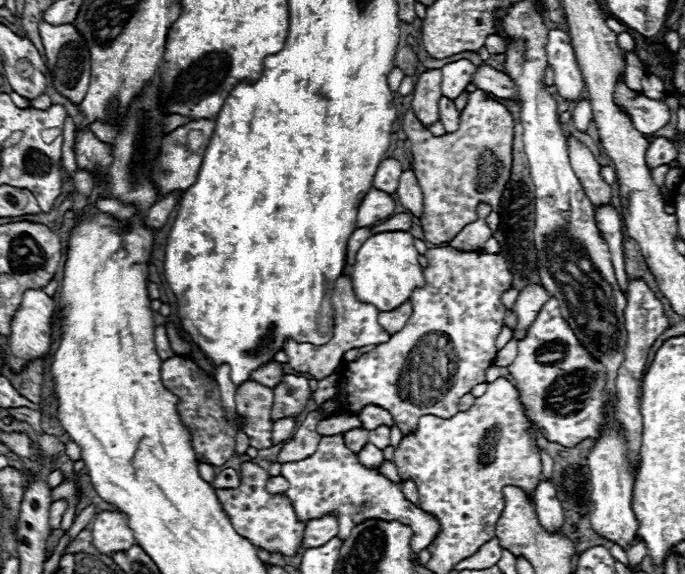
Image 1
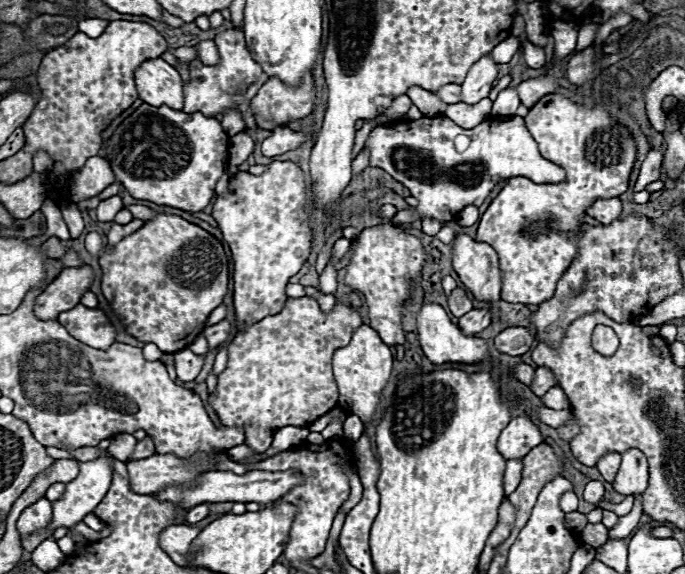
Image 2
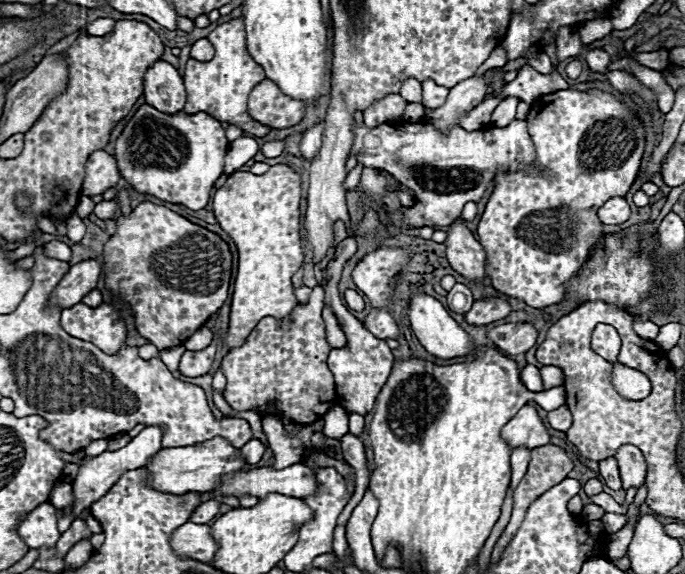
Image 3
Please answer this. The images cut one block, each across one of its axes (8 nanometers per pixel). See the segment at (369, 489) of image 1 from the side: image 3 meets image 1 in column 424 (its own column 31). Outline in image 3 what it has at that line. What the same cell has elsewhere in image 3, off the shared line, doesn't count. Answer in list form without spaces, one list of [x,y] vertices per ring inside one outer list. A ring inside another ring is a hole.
[[[40,504],[36,506],[20,524],[18,532],[24,538],[24,542],[30,548],[44,548],[54,546],[60,538],[60,532],[56,528],[56,508],[52,504]]]

